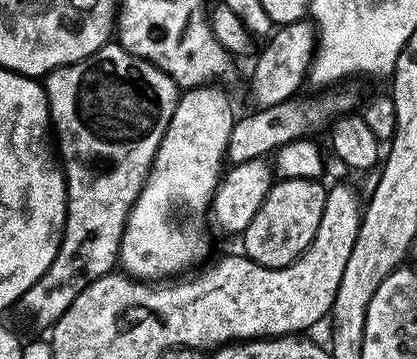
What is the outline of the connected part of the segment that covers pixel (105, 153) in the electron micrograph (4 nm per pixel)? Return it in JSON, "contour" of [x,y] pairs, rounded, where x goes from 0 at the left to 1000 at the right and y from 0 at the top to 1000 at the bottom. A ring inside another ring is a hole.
{"contour":[[[285,117],[247,123],[225,150],[132,189],[103,214],[101,231],[106,259],[115,265],[120,357],[153,471],[149,529],[163,546],[163,582],[129,730],[120,730],[110,763],[101,763],[101,774],[91,774],[91,786],[82,786],[82,797],[48,827],[43,847],[77,877],[91,911],[115,919],[139,897],[139,886],[149,886],[149,875],[158,875],[158,864],[168,864],[168,841],[177,841],[216,786],[257,769],[281,744],[297,621],[365,468],[379,407],[398,373],[398,351],[408,351],[408,329],[417,329],[427,248],[408,206],[312,150]]]}

